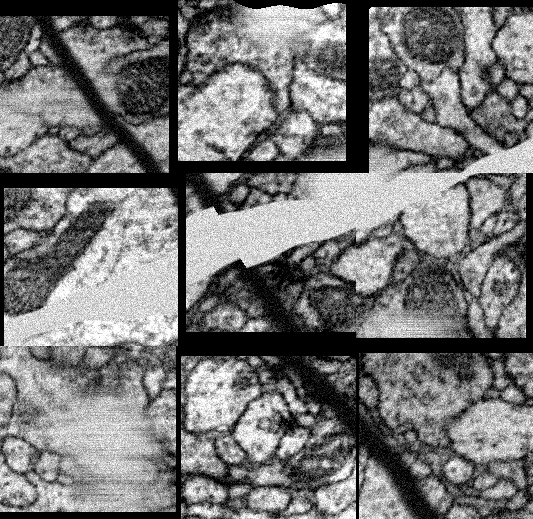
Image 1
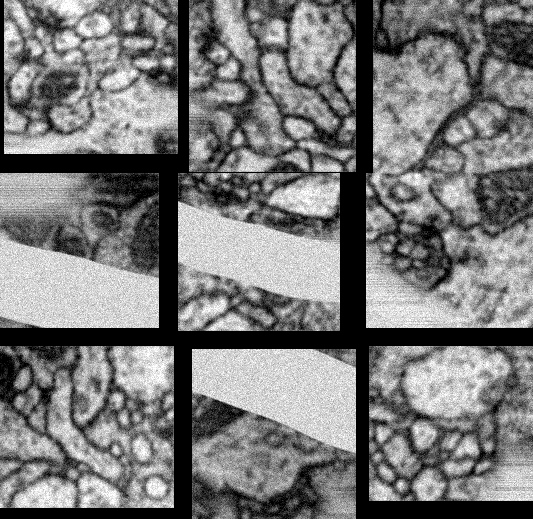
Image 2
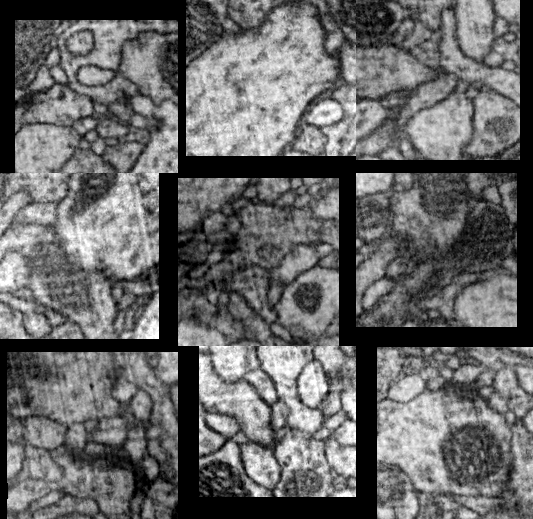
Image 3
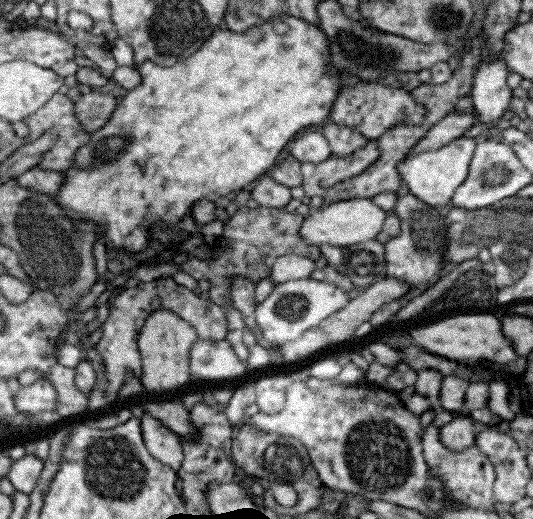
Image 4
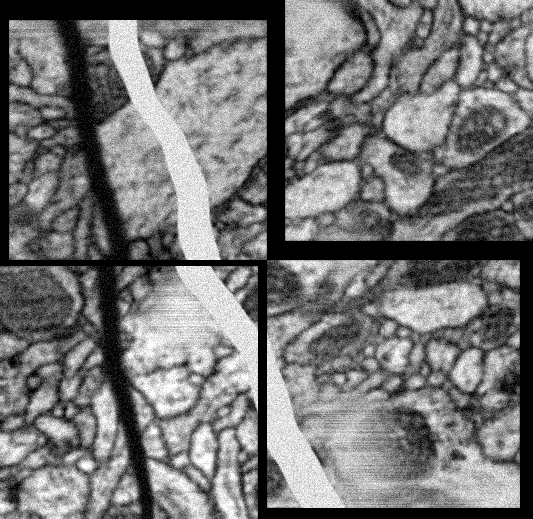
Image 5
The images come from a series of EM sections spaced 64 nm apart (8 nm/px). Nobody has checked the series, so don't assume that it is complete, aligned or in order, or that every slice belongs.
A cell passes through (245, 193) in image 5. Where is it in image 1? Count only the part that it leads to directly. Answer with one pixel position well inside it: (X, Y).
(273, 179)

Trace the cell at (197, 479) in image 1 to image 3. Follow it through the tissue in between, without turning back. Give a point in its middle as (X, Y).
(227, 426)

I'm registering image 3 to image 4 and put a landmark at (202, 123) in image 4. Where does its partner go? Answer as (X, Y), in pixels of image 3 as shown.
(221, 116)

